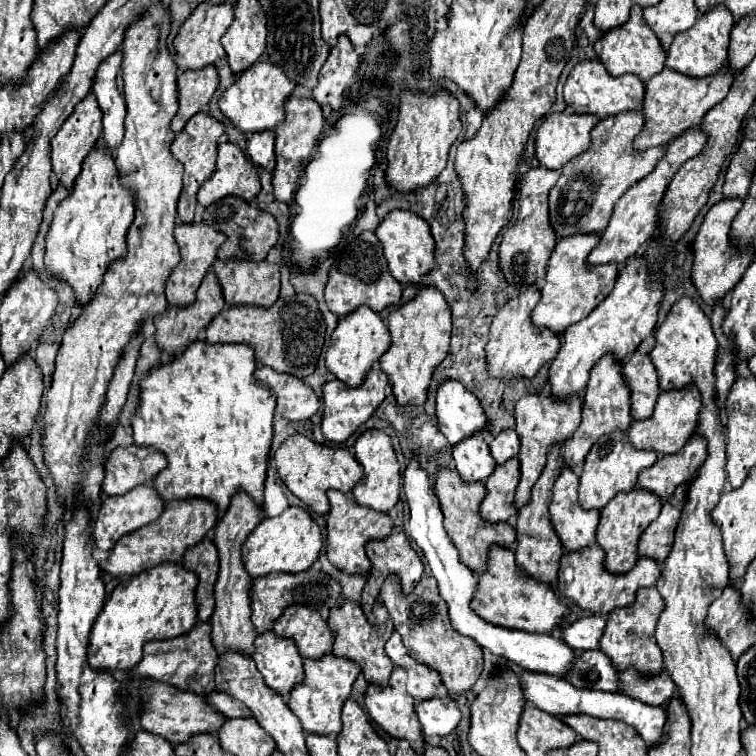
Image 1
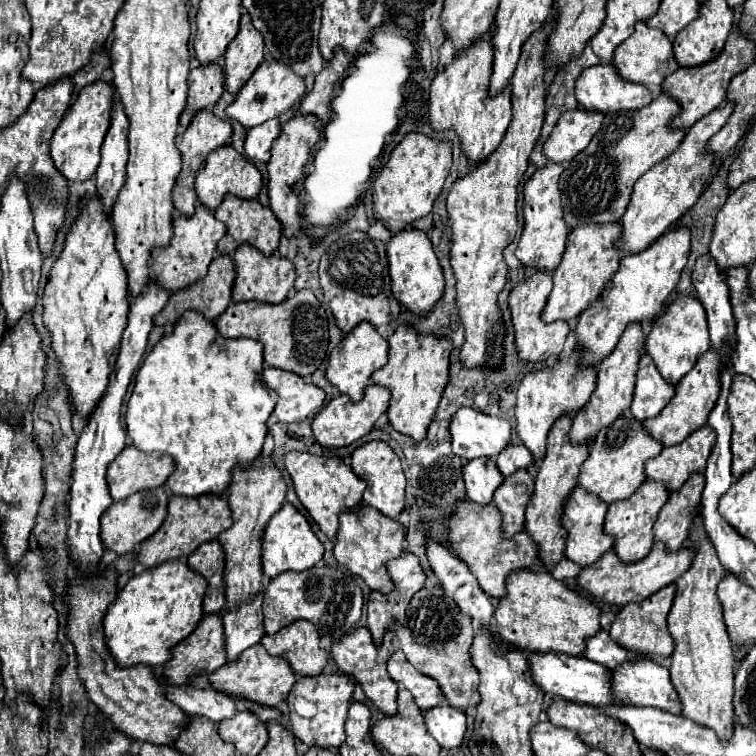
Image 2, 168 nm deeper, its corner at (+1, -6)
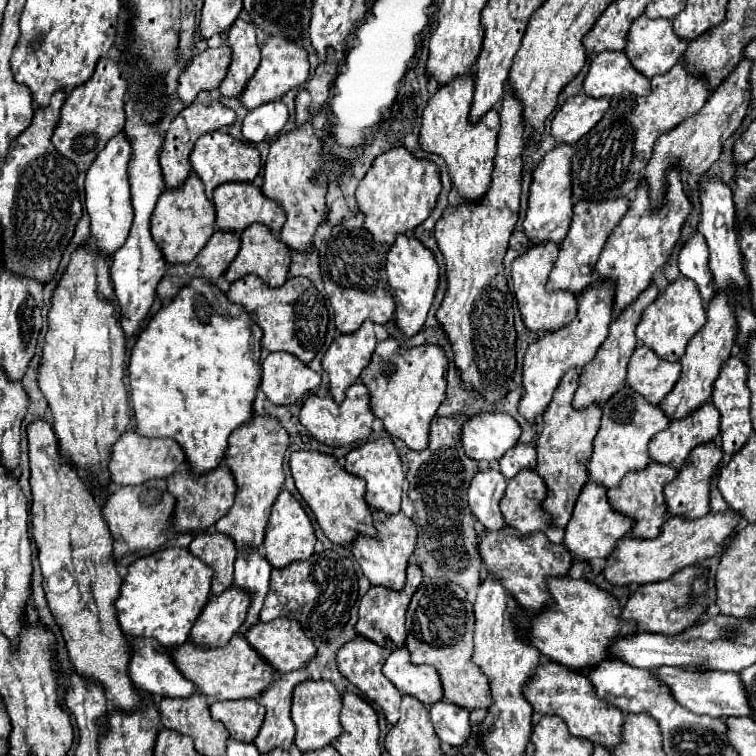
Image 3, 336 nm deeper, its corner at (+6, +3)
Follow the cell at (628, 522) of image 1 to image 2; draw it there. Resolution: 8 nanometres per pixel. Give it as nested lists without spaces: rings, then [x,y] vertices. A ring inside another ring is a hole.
[[[644,481],[628,499],[616,501],[608,507],[606,519],[604,519],[604,533],[614,539],[614,553],[620,557],[622,563],[636,563],[642,561],[654,543],[652,525],[668,501],[668,489],[662,483],[656,481]]]

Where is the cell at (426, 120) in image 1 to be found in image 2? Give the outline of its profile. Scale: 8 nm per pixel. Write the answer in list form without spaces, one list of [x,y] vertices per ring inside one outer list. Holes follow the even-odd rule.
[[[408,133],[390,153],[390,161],[384,165],[380,175],[372,183],[374,191],[374,215],[386,221],[392,233],[404,229],[414,219],[420,219],[432,211],[434,199],[450,173],[452,165],[452,143],[448,139],[438,141],[424,133]]]

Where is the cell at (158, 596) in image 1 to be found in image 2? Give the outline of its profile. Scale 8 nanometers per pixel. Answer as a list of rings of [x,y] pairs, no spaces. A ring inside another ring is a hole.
[[[168,561],[162,563],[154,569],[146,569],[140,575],[134,575],[126,587],[118,593],[116,601],[108,607],[106,617],[104,617],[104,641],[114,657],[116,665],[120,667],[132,667],[132,665],[148,665],[148,667],[158,667],[164,665],[170,659],[170,649],[172,645],[180,643],[186,639],[202,619],[202,597],[206,591],[206,579],[200,577],[200,573],[192,571],[186,563],[182,561]]]

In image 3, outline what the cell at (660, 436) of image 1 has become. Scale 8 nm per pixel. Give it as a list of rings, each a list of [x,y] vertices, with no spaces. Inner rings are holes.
[[[715,290],[713,300],[707,308],[707,322],[705,326],[691,338],[687,344],[687,350],[681,358],[681,378],[677,380],[675,388],[669,392],[669,396],[661,402],[661,408],[669,416],[669,420],[679,420],[697,410],[701,404],[705,404],[711,398],[713,382],[721,370],[721,364],[731,356],[731,348],[737,338],[737,320],[735,320],[735,308],[731,306],[731,298],[723,294],[721,290]]]

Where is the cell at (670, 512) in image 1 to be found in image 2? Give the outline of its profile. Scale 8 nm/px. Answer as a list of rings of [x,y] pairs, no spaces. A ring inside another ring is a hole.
[[[690,475],[680,491],[670,493],[670,499],[662,507],[654,523],[654,539],[666,545],[666,551],[674,553],[684,545],[688,537],[694,513],[700,505],[700,491],[704,489],[702,475]]]

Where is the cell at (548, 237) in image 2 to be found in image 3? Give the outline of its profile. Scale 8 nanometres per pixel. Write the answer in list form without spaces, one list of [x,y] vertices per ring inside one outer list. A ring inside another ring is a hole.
[[[557,144],[543,162],[533,172],[533,184],[529,194],[529,208],[523,220],[525,234],[535,242],[561,242],[569,230],[573,218],[573,204],[571,204],[571,154],[573,148],[569,144]]]

